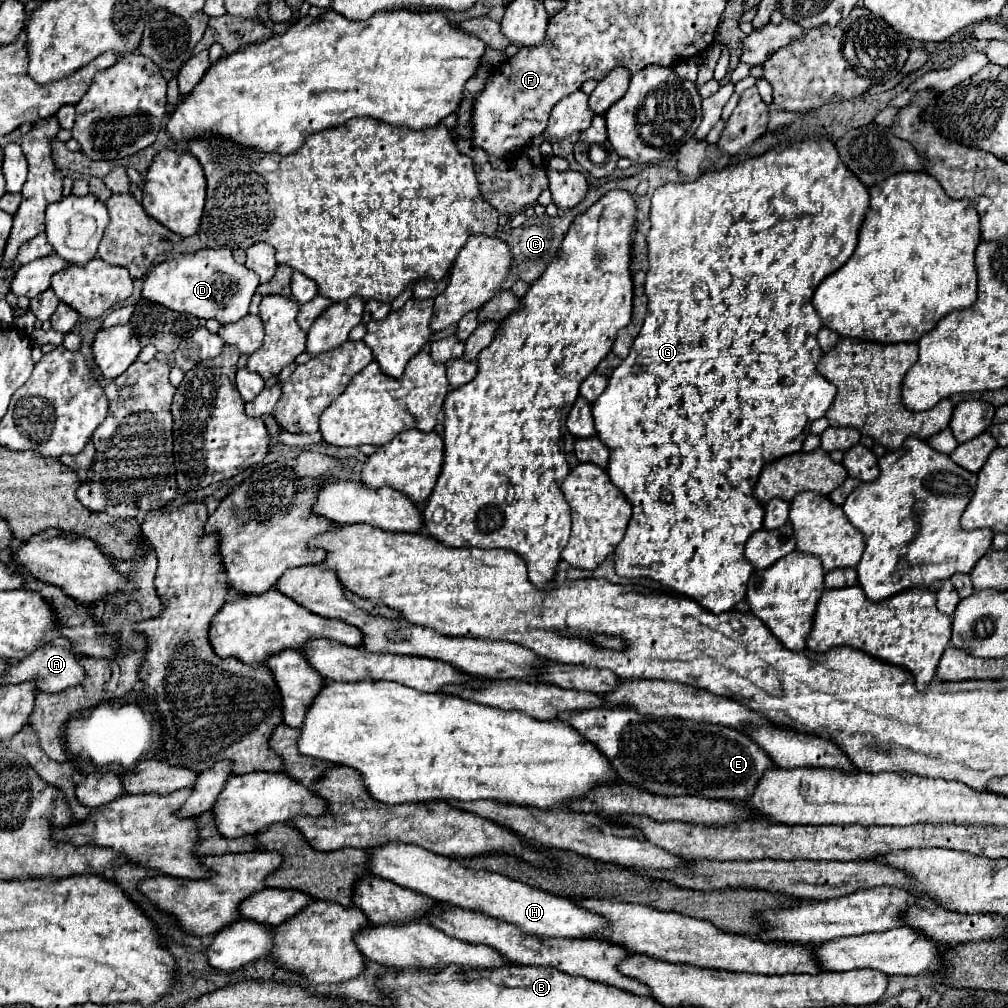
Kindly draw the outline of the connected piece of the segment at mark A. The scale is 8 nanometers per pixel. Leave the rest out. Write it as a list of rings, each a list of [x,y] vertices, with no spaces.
[[[52,637],[42,649],[38,649],[36,653],[28,655],[24,661],[10,665],[8,675],[4,675],[2,679],[6,683],[22,683],[28,679],[36,679],[38,681],[38,689],[44,693],[60,693],[68,687],[78,685],[80,681],[84,681],[84,667],[80,665],[82,655],[78,655],[74,651],[74,645],[70,641],[66,641],[64,637]]]

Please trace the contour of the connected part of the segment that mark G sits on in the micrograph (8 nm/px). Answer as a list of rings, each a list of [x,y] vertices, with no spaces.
[[[804,135],[796,143],[778,145],[764,155],[748,157],[746,161],[732,163],[720,171],[706,171],[692,183],[666,183],[654,191],[650,209],[652,227],[646,239],[650,255],[650,269],[646,275],[648,313],[632,343],[630,355],[614,369],[608,379],[608,387],[598,401],[592,403],[598,439],[610,449],[610,481],[626,495],[634,509],[626,535],[614,551],[614,567],[618,575],[630,579],[650,577],[660,581],[676,593],[694,599],[704,609],[712,609],[712,613],[724,613],[744,599],[746,581],[754,571],[754,567],[744,559],[744,545],[748,537],[762,527],[764,519],[764,507],[752,497],[756,479],[766,463],[802,451],[802,443],[810,433],[812,421],[824,417],[836,397],[836,387],[818,371],[822,349],[816,335],[822,321],[812,307],[812,295],[814,287],[818,287],[824,277],[840,269],[854,253],[868,205],[868,189],[844,165],[844,161],[840,161],[838,149],[830,135]]]

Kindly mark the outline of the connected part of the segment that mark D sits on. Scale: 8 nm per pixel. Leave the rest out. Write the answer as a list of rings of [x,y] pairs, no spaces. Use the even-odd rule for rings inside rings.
[[[200,249],[196,253],[182,253],[170,261],[162,261],[158,263],[146,277],[144,287],[142,287],[142,297],[150,299],[154,303],[166,305],[172,311],[178,313],[190,313],[198,319],[216,319],[218,323],[226,325],[226,323],[234,323],[238,319],[242,319],[248,313],[248,305],[252,295],[256,293],[258,287],[258,277],[256,273],[248,271],[244,265],[238,265],[232,257],[230,249]]]

